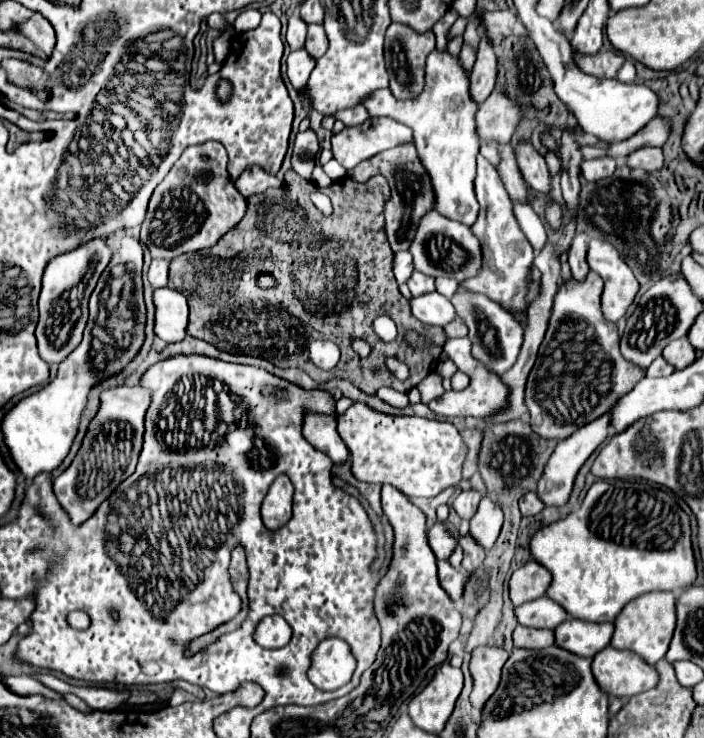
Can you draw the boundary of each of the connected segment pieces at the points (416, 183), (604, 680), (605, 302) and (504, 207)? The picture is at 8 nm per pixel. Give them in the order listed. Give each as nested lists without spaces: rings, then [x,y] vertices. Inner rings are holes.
[[[402,145],[396,149],[388,149],[358,164],[348,175],[356,181],[368,181],[370,177],[382,173],[391,187],[391,198],[384,206],[385,231],[392,251],[406,251],[414,239],[414,231],[418,229],[418,219],[426,215],[426,211],[434,209],[434,187],[430,183],[430,175],[422,167],[422,161],[416,155],[414,145]]]
[[[608,645],[592,661],[594,677],[608,695],[628,699],[648,691],[658,683],[658,671],[640,659],[634,651]]]
[[[600,239],[588,243],[586,255],[588,267],[604,279],[602,295],[602,313],[608,321],[618,321],[624,317],[638,293],[638,281],[630,267],[620,259],[618,251]]]
[[[478,155],[478,167],[476,167],[476,179],[474,179],[474,191],[476,199],[480,203],[480,215],[478,221],[472,225],[474,235],[478,235],[482,243],[484,253],[484,267],[478,277],[466,279],[460,285],[470,291],[480,291],[488,295],[492,301],[496,301],[504,311],[508,313],[526,313],[528,301],[526,301],[526,287],[530,283],[530,269],[534,261],[534,249],[530,243],[526,243],[526,237],[522,235],[522,229],[518,227],[518,221],[512,211],[512,201],[498,181],[496,169]]]

